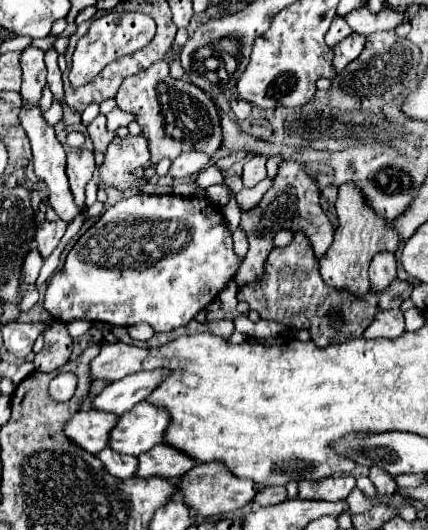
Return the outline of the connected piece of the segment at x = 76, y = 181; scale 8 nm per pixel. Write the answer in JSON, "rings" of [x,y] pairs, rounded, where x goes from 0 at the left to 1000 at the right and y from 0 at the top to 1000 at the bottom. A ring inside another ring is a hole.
{"rings":[[[203,281],[180,285],[175,292],[157,292],[157,334],[166,349],[166,364],[180,379],[180,391],[199,391],[199,349],[217,338],[222,300]]]}

